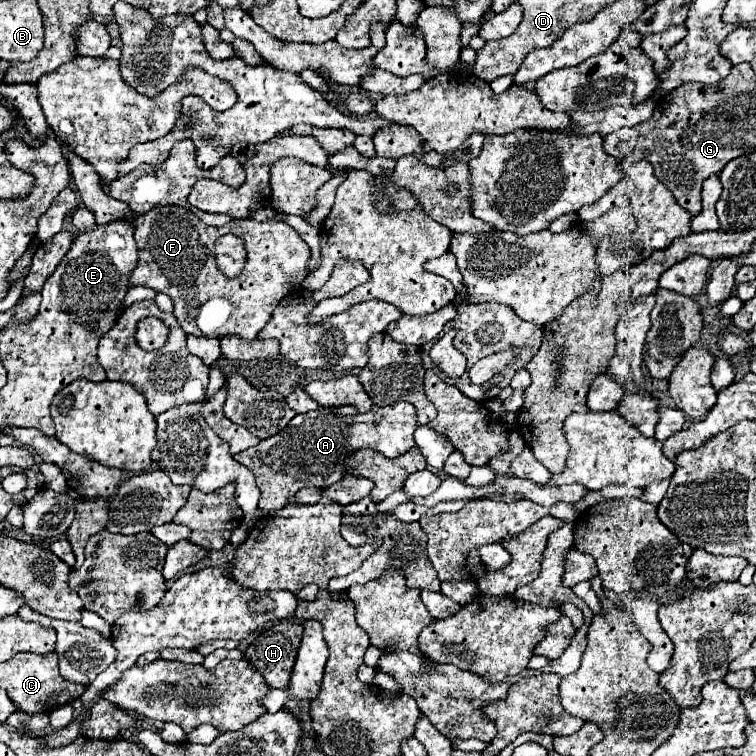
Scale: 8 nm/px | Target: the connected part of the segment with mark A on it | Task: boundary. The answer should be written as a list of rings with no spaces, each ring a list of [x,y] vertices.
[[[399,402],[385,408],[375,408],[359,414],[353,406],[317,408],[307,414],[297,414],[279,434],[261,440],[257,446],[235,454],[247,466],[261,490],[259,508],[265,514],[281,510],[297,490],[305,486],[327,488],[345,476],[345,458],[361,448],[373,448],[387,458],[397,458],[415,446],[413,432],[417,430],[417,414],[413,404]]]

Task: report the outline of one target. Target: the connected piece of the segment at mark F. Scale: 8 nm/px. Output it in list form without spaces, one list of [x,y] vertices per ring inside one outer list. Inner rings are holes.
[[[163,206],[137,216],[135,242],[139,248],[139,266],[131,272],[131,284],[169,294],[179,326],[193,336],[223,338],[233,334],[253,340],[269,322],[275,306],[291,292],[293,284],[299,286],[307,276],[309,246],[281,220],[257,222],[243,218],[215,228],[203,224],[187,208]],[[225,234],[243,238],[247,250],[245,266],[234,278],[221,274],[215,262],[215,240]]]

